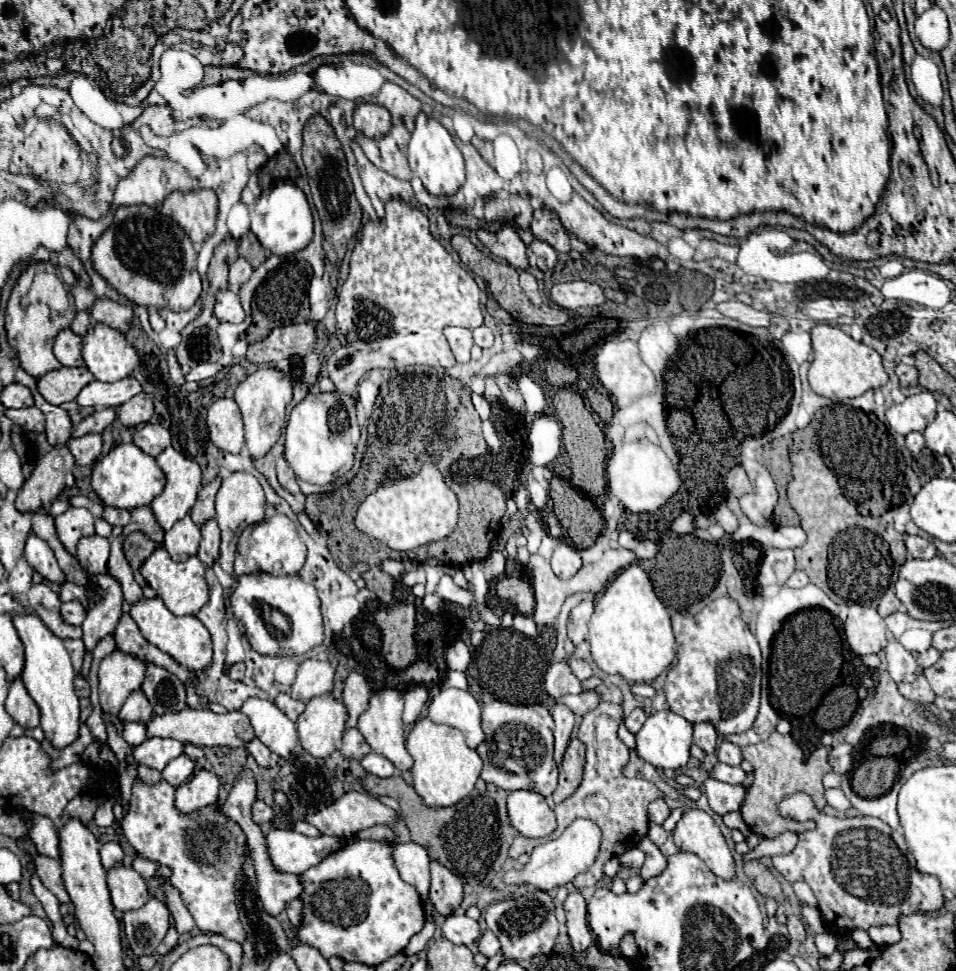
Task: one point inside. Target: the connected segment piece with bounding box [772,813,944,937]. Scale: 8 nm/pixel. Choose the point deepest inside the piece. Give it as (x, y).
(859, 876)

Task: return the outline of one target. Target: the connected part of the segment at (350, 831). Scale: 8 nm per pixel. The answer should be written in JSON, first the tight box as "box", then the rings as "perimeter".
{"box":[304,791,398,839],"perimeter":[[[348,791],[344,793],[344,797],[336,799],[332,805],[316,813],[304,815],[304,821],[320,829],[320,833],[340,837],[340,839],[352,837],[354,833],[378,823],[388,825],[392,829],[398,825],[392,809],[388,809],[378,799],[358,791]]]}

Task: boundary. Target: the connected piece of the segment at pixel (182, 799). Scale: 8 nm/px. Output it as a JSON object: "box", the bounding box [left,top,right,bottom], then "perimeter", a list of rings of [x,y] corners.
{"box":[176,771,218,815],"perimeter":[[[210,771],[194,773],[184,785],[176,789],[176,809],[180,815],[192,815],[202,807],[214,805],[218,799],[218,777]]]}

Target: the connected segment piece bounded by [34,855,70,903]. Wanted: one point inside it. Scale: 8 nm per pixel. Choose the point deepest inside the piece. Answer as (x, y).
(48, 869)

